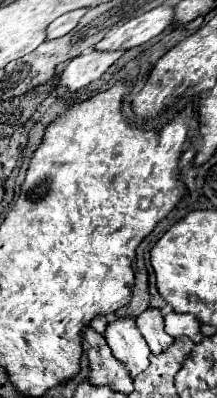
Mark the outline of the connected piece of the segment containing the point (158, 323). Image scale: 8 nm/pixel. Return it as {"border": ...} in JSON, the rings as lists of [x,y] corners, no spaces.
{"border":[[[146,309],[144,313],[140,313],[136,317],[136,325],[142,333],[142,337],[146,339],[148,347],[152,353],[160,355],[164,349],[168,349],[172,345],[172,337],[164,333],[164,317],[160,309]]]}

